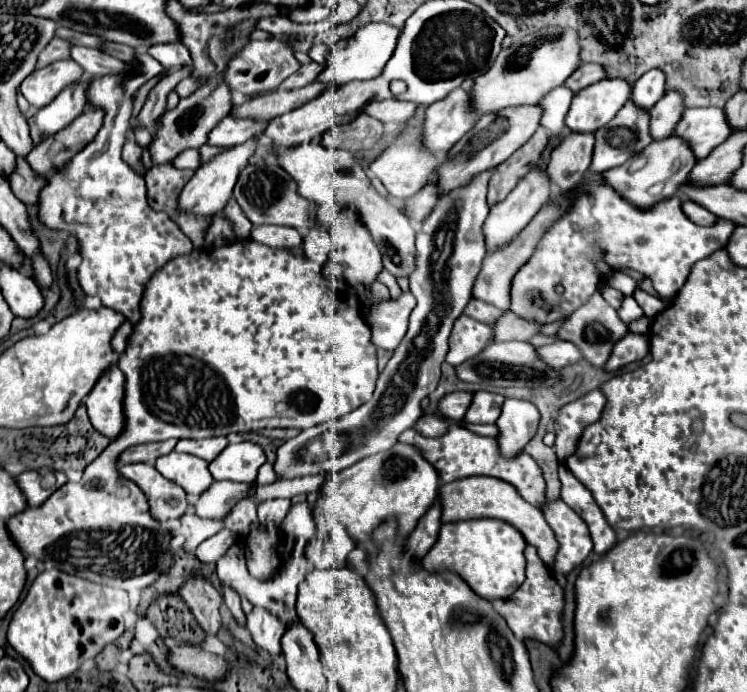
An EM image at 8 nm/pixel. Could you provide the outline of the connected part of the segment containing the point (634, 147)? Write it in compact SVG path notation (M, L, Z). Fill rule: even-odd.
M628 100L620 110L618 114L612 118L612 122L608 122L606 126L602 126L600 130L594 132L596 136L596 144L594 144L594 156L592 156L592 164L590 164L590 170L592 172L606 172L610 168L616 168L620 164L624 164L630 156L638 154L640 150L644 150L652 138L650 138L650 130L648 130L648 112L640 110L634 106L632 100Z

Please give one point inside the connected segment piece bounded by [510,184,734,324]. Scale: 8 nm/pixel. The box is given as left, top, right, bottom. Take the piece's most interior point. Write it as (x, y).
(661, 243)

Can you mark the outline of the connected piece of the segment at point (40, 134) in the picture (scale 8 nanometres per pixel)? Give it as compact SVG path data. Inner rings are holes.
M90 78L80 82L80 86L70 86L68 90L62 90L58 98L54 98L48 106L40 108L32 118L28 118L34 146L38 146L44 138L54 136L56 132L72 124L84 112L84 86L88 86L88 82Z

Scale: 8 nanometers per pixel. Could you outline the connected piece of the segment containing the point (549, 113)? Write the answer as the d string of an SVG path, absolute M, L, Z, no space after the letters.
M558 86L538 102L538 106L542 108L540 124L552 132L553 138L558 138L560 134L567 131L564 116L570 108L572 96L574 96L572 90L568 90L566 86Z

